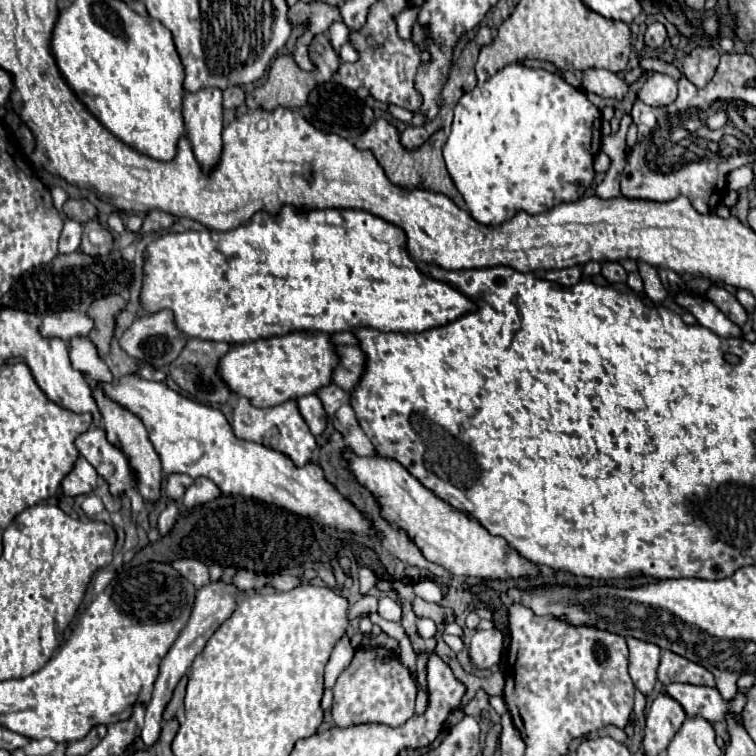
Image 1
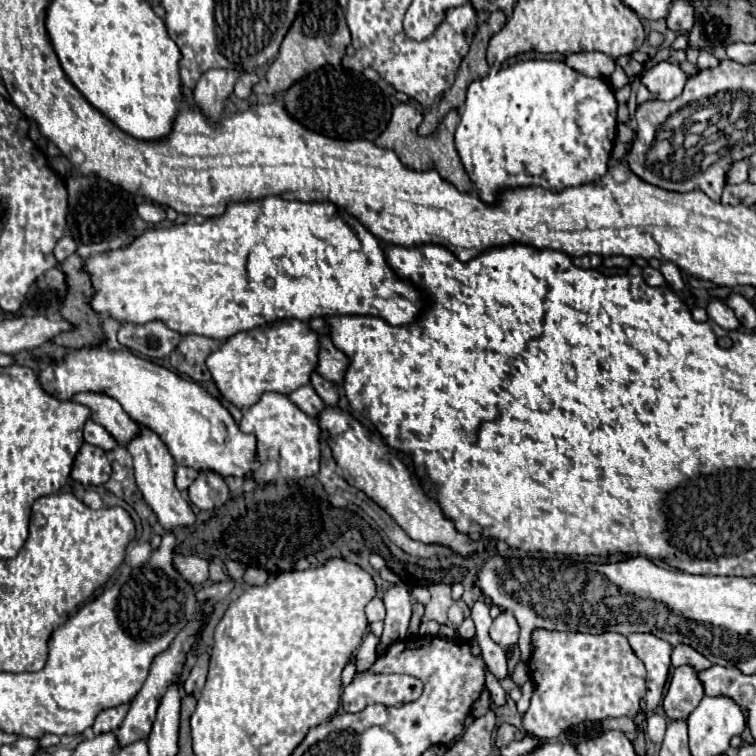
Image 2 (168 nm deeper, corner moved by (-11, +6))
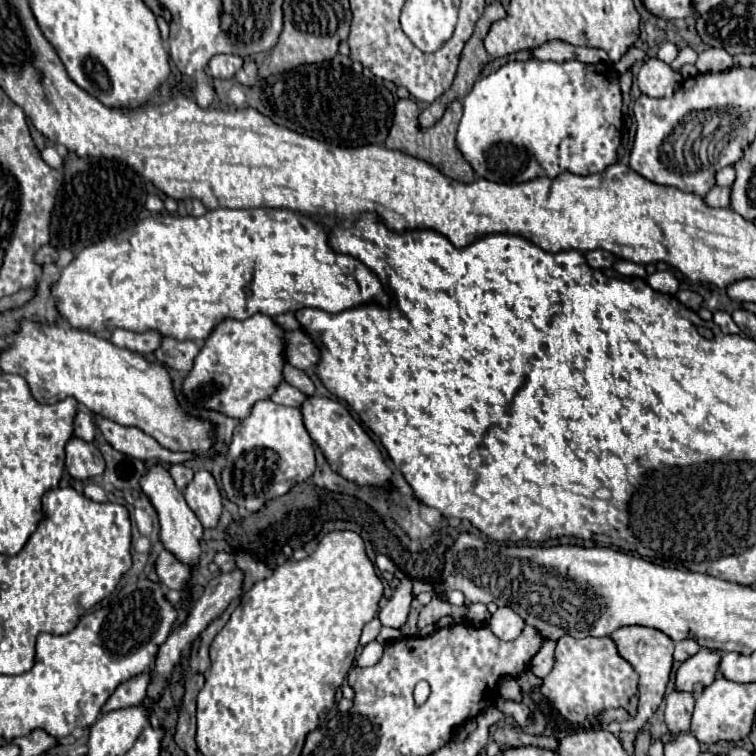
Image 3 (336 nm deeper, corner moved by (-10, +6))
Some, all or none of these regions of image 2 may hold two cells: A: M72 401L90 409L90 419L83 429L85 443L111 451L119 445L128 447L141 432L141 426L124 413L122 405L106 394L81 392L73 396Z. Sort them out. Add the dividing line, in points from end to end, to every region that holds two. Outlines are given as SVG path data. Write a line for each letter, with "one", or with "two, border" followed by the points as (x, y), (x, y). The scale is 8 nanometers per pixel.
A: two, border (90, 419), (96, 421), (118, 445)

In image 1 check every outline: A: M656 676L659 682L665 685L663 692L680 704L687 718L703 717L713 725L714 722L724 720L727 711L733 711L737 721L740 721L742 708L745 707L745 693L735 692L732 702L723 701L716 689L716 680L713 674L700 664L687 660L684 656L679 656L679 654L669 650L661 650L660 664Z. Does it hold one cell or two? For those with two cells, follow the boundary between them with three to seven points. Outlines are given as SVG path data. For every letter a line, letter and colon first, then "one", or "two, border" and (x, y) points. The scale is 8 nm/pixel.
A: two, border (665, 685), (671, 682), (681, 682), (715, 688)

